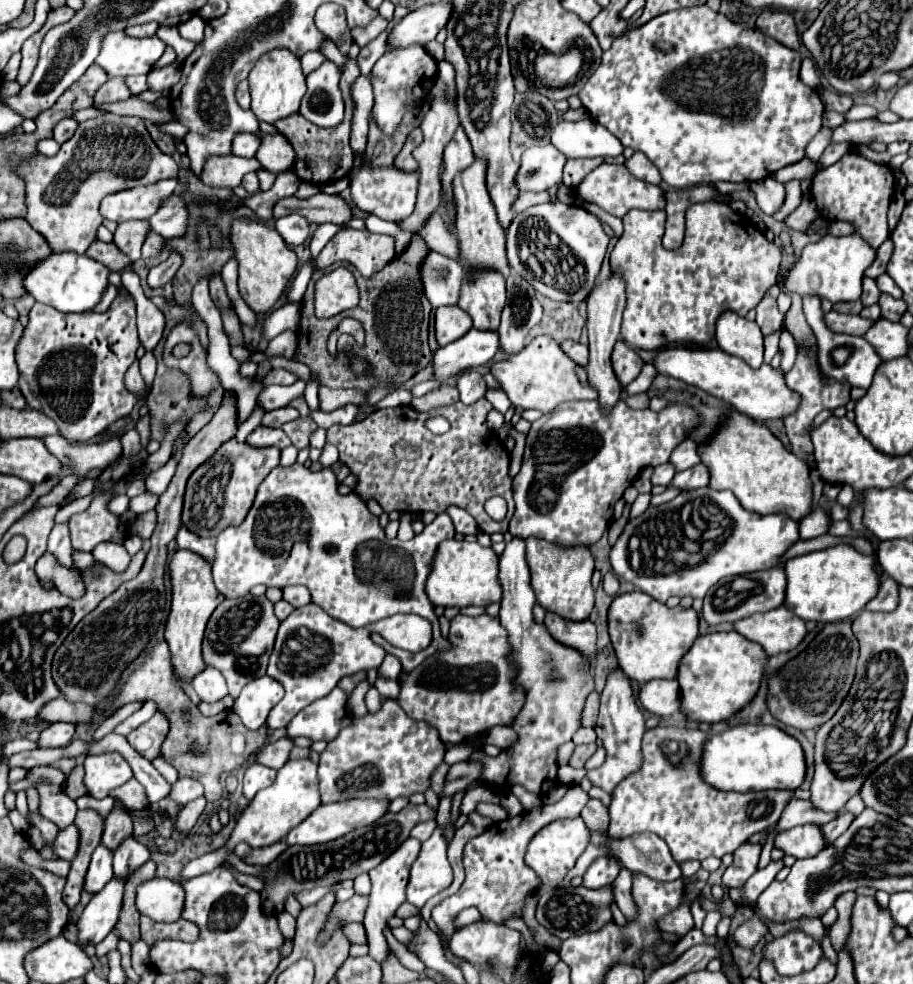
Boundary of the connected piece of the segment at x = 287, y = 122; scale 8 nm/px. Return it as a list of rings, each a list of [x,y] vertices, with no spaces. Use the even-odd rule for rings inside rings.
[[[348,56],[346,64],[342,68],[342,80],[340,80],[340,88],[342,88],[344,102],[346,102],[346,118],[340,126],[320,128],[320,126],[314,126],[312,122],[304,120],[302,114],[292,114],[292,116],[282,118],[280,122],[274,124],[274,128],[292,144],[292,148],[296,152],[296,162],[292,164],[290,172],[294,172],[298,176],[298,180],[322,186],[322,184],[336,182],[336,180],[350,174],[352,162],[354,162],[354,154],[350,148],[350,126],[352,126],[352,108],[354,108],[354,102],[350,98],[350,88],[358,76],[360,76],[360,68],[356,64],[356,58]]]

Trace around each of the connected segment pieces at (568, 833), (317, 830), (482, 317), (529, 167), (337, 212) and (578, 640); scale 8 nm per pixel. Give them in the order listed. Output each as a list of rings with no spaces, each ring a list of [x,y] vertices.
[[[582,818],[556,820],[552,824],[544,826],[542,830],[538,830],[538,834],[534,834],[532,842],[528,844],[524,862],[538,874],[538,878],[542,880],[544,886],[558,886],[564,880],[564,876],[568,874],[568,870],[574,868],[580,854],[586,850],[588,838],[590,838],[590,832]]]
[[[346,800],[346,802],[334,802],[334,804],[320,804],[300,826],[292,828],[288,832],[288,844],[324,844],[334,838],[340,838],[348,834],[354,828],[374,824],[376,818],[382,818],[386,814],[388,802],[386,800]]]
[[[486,270],[484,274],[476,274],[476,276],[478,278],[472,278],[472,282],[464,278],[458,306],[472,316],[474,328],[498,330],[500,314],[506,302],[504,276],[492,270]]]
[[[552,144],[532,146],[524,152],[522,164],[516,176],[516,184],[522,192],[534,190],[542,192],[556,184],[562,184],[562,168],[566,158]]]
[[[318,192],[308,200],[298,200],[296,196],[282,198],[274,206],[274,218],[288,216],[292,212],[298,212],[300,216],[308,218],[308,222],[316,222],[316,224],[324,224],[324,222],[344,224],[352,218],[348,204],[340,196],[328,196],[322,192]]]
[[[546,612],[544,626],[552,638],[556,638],[556,642],[564,642],[564,646],[580,650],[590,664],[596,662],[596,626],[590,620],[570,622],[552,612]]]

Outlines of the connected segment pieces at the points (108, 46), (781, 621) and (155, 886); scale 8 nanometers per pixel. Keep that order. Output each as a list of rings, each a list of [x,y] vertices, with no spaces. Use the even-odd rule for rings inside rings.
[[[124,30],[108,32],[104,36],[96,64],[106,70],[108,76],[132,76],[148,74],[160,60],[166,44],[156,38],[130,38]]]
[[[786,606],[736,620],[734,630],[746,640],[760,644],[768,656],[796,648],[806,636],[804,620],[796,618]]]
[[[152,878],[136,888],[136,910],[154,922],[174,922],[180,918],[184,888],[172,880]]]

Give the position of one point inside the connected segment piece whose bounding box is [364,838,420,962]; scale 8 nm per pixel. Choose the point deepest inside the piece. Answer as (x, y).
(389, 880)

